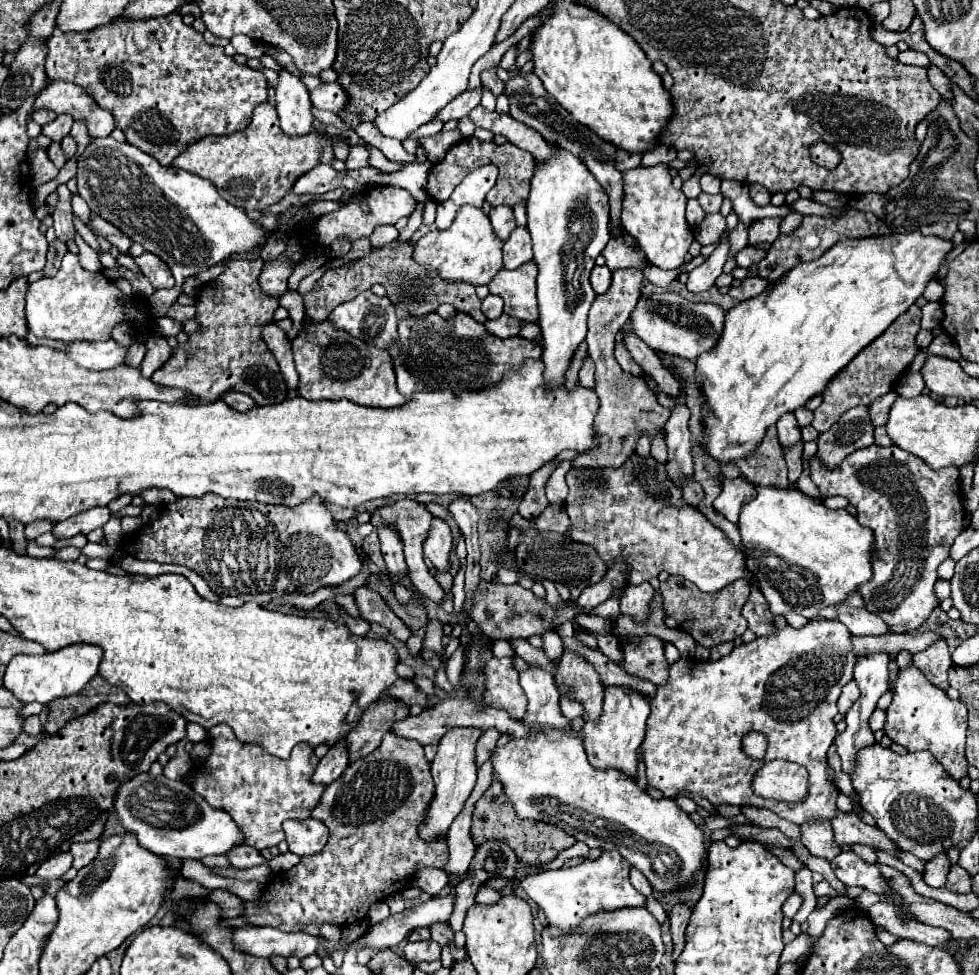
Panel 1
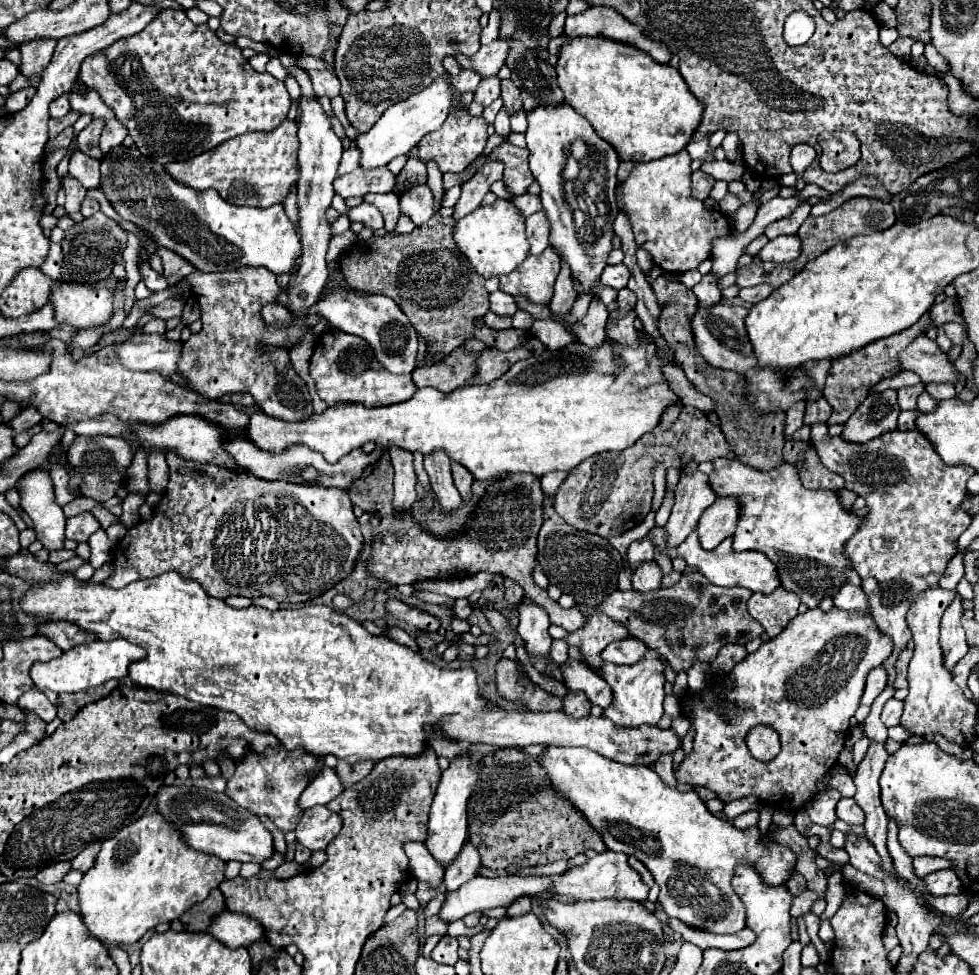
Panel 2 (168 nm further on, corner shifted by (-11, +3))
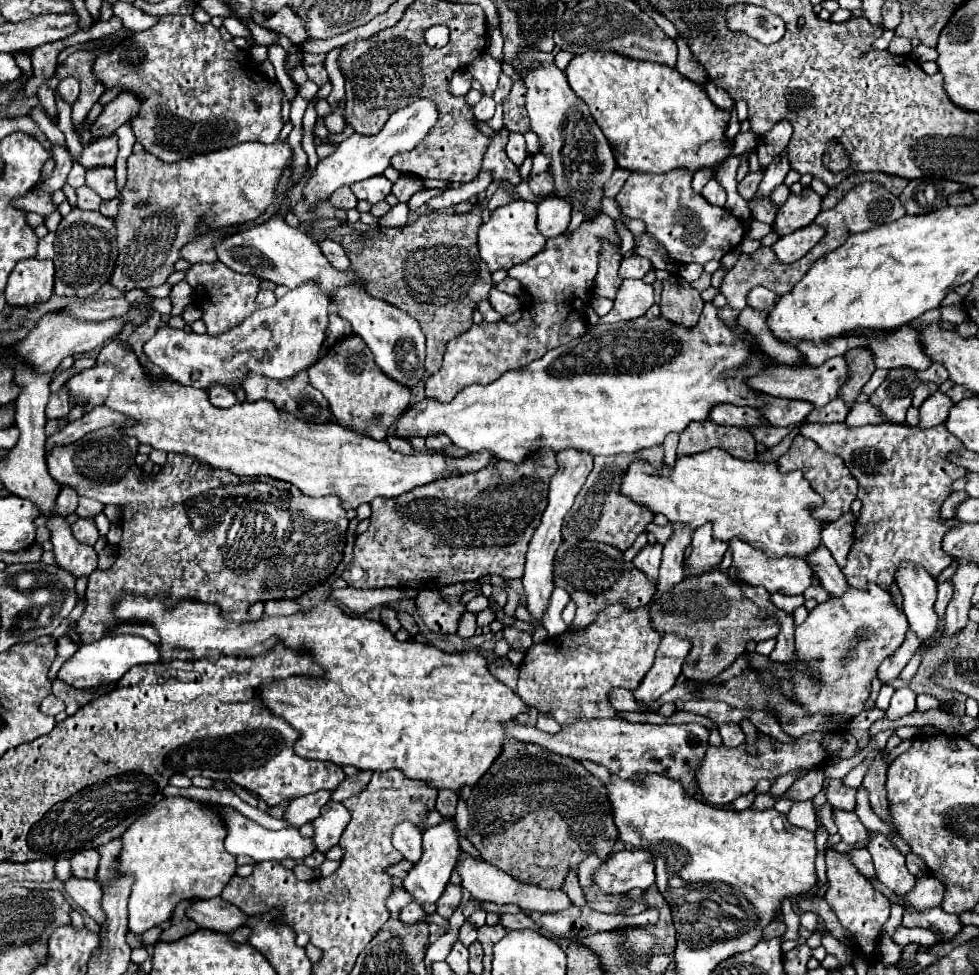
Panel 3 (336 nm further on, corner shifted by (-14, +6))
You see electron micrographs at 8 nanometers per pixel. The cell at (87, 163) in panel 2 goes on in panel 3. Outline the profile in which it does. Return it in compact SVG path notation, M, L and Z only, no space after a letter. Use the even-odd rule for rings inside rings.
M113 168L87 170L87 186L93 188L103 200L113 200L113 198L119 196Z

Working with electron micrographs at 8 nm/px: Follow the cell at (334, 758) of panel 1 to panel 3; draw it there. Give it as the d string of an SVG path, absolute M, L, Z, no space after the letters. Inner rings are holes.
M319 790L315 794L309 794L309 796L303 796L303 798L295 798L287 804L285 808L285 816L283 820L293 826L293 828L301 828L303 824L309 824L313 822L319 812L321 812L321 806L327 804L331 792L327 790Z

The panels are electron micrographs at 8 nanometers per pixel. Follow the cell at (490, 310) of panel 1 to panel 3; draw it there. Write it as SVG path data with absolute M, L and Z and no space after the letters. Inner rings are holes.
M493 288L493 290L489 292L489 302L491 302L491 306L493 306L501 316L513 314L513 312L517 312L517 310L521 308L519 298L509 296L509 294L505 294L505 292L499 292L497 288Z

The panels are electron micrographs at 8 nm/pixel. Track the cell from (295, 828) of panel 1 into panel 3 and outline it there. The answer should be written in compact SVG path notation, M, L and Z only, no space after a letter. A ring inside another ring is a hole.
M329 800L323 806L321 816L313 822L313 826L315 826L313 840L319 848L319 852L325 854L327 850L331 850L333 846L339 844L341 834L345 832L349 820L351 820L351 812L343 804Z

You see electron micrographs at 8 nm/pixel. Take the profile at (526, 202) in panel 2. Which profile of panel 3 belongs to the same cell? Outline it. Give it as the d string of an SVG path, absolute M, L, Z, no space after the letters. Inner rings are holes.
M545 170L545 172L537 174L537 176L531 176L527 182L529 182L531 192L537 194L537 196L545 196L545 194L549 194L553 190L553 186L551 186L551 170Z

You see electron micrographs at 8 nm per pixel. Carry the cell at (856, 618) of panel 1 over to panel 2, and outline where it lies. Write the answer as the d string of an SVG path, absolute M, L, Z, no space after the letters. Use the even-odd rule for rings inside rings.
M844 583L840 591L834 595L834 605L844 611L856 611L862 615L868 615L868 599L860 587L854 587L850 583Z

